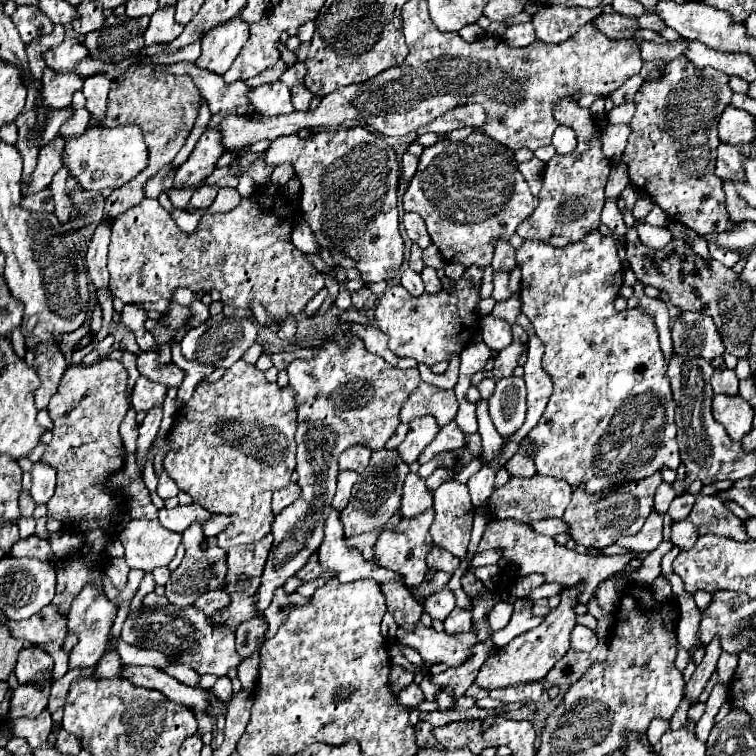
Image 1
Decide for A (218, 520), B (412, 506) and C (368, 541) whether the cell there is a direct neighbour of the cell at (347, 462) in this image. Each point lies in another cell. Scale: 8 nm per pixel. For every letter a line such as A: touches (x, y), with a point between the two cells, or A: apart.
A: apart
B: apart
C: apart

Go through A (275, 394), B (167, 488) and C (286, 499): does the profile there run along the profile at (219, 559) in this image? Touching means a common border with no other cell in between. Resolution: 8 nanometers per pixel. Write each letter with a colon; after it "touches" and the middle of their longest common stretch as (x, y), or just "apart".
A: touches (220, 546)
B: apart
C: apart

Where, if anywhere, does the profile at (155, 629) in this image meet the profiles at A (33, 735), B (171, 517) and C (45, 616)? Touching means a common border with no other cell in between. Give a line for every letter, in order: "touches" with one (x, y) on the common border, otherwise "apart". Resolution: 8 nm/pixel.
A: apart
B: apart
C: apart

